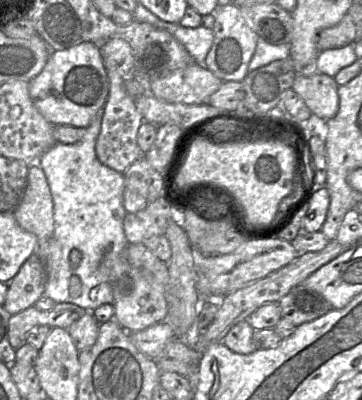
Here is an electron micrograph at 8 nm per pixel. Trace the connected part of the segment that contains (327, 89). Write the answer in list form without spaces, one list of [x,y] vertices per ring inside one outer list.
[[[315,73],[311,76],[296,75],[291,89],[301,97],[313,115],[328,120],[339,109],[338,87],[333,77]]]

